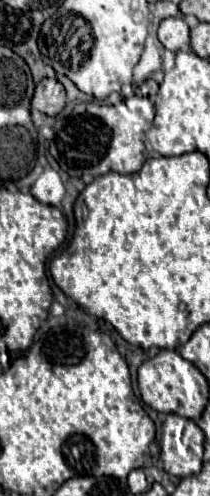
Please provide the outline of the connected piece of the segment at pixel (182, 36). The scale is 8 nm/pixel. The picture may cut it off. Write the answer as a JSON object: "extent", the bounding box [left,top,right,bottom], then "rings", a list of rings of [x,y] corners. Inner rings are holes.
{"extent":[159,17,189,51],"rings":[[[181,17],[163,19],[159,25],[159,41],[169,51],[179,51],[189,43],[189,27]]]}

